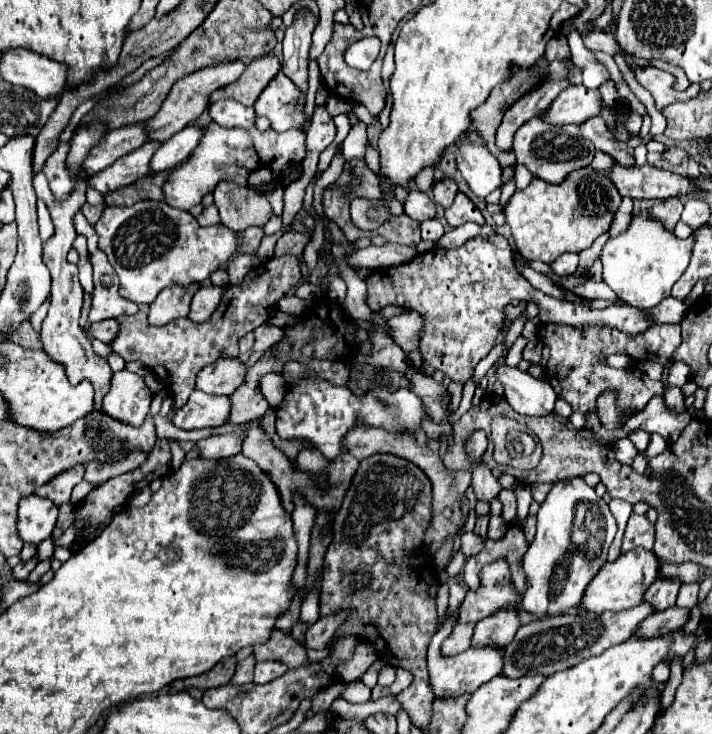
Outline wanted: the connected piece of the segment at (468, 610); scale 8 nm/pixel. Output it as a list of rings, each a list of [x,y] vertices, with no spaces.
[[[499,560],[483,568],[481,588],[469,590],[461,606],[461,622],[479,622],[507,604],[521,604],[519,592],[509,582],[509,566]]]

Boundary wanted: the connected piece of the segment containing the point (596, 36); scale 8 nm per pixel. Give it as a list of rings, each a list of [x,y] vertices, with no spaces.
[[[591,30],[587,34],[583,34],[583,44],[589,48],[589,50],[603,50],[607,54],[615,54],[615,52],[621,52],[619,44],[615,42],[613,34],[605,34],[605,32],[599,32],[599,30]]]

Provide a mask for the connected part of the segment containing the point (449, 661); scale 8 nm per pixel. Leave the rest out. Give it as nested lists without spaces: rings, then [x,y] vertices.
[[[453,617],[446,620],[429,644],[427,666],[429,666],[429,678],[431,678],[431,686],[433,686],[435,696],[459,696],[465,692],[475,692],[483,682],[489,682],[493,676],[503,672],[503,648],[501,646],[493,646],[493,648],[483,646],[481,649],[470,647],[463,654],[443,658],[443,654],[439,654],[441,644],[443,644],[443,635],[449,635],[455,625]]]

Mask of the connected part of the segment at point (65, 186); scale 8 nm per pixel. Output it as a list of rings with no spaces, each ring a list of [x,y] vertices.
[[[67,142],[59,144],[57,150],[49,156],[49,160],[47,160],[45,166],[43,166],[43,174],[47,176],[49,186],[51,186],[51,190],[53,190],[53,194],[55,194],[57,200],[65,200],[67,194],[73,190],[73,186],[71,186],[73,180],[71,180],[67,168],[65,168],[67,148],[69,148]]]

